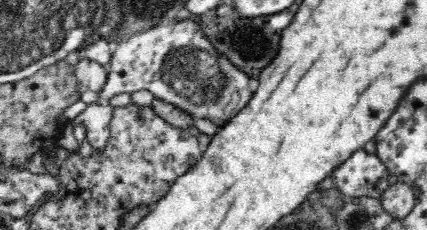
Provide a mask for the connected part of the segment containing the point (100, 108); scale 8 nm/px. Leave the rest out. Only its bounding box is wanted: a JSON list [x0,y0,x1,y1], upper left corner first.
[68,102,112,150]

